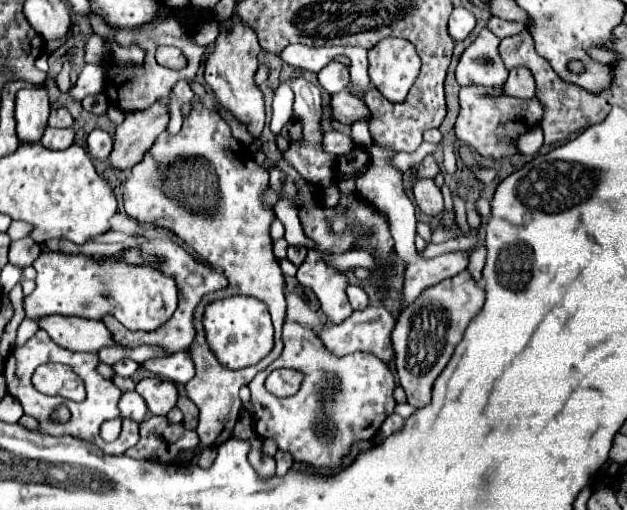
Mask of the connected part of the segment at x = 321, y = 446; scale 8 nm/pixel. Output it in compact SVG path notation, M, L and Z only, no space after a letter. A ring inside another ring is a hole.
M284 323L282 355L252 379L250 391L256 433L264 439L274 439L278 449L294 455L294 461L310 465L320 473L338 469L354 441L376 437L380 425L394 413L396 405L392 397L394 379L388 363L362 351L334 357L326 353L318 335L300 323ZM280 367L304 373L304 383L292 397L274 397L264 389L268 373Z

